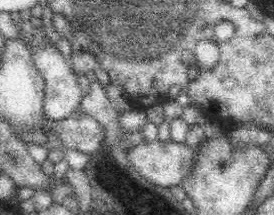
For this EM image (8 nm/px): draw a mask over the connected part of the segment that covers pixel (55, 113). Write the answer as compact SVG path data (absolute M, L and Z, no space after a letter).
M45 35L39 39L33 38L33 42L25 40L24 44L30 52L35 68L44 80L42 116L45 116L48 122L61 121L71 117L80 106L81 89L77 83L77 77L71 70L69 60L57 49L56 39Z

